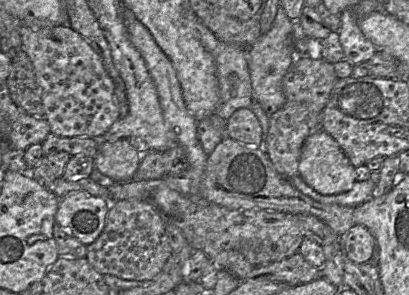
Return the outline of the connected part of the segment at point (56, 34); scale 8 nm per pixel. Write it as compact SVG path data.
M21 23L22 50L29 56L40 90L44 118L52 134L61 137L103 136L118 120L114 83L91 45L68 24L43 27Z

